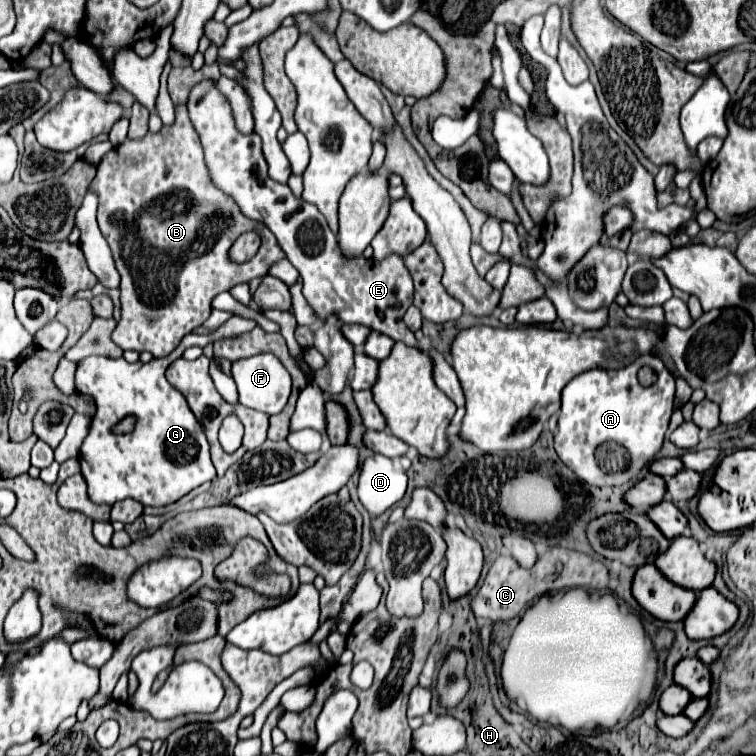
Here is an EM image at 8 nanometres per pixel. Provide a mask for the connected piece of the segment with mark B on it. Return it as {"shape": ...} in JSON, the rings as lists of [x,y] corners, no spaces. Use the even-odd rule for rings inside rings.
{"shape":[[[186,104],[176,108],[176,122],[172,126],[164,126],[158,134],[148,132],[142,140],[124,140],[120,146],[112,148],[98,164],[98,174],[90,186],[100,196],[98,226],[108,240],[116,268],[122,276],[122,318],[112,332],[112,340],[124,350],[148,350],[154,358],[168,356],[188,332],[206,322],[212,314],[212,300],[216,294],[240,282],[266,276],[274,262],[286,258],[274,234],[264,224],[242,216],[232,198],[212,186],[200,138],[188,120]],[[244,232],[256,232],[262,238],[262,246],[252,260],[234,264],[226,260],[226,250]]]}

